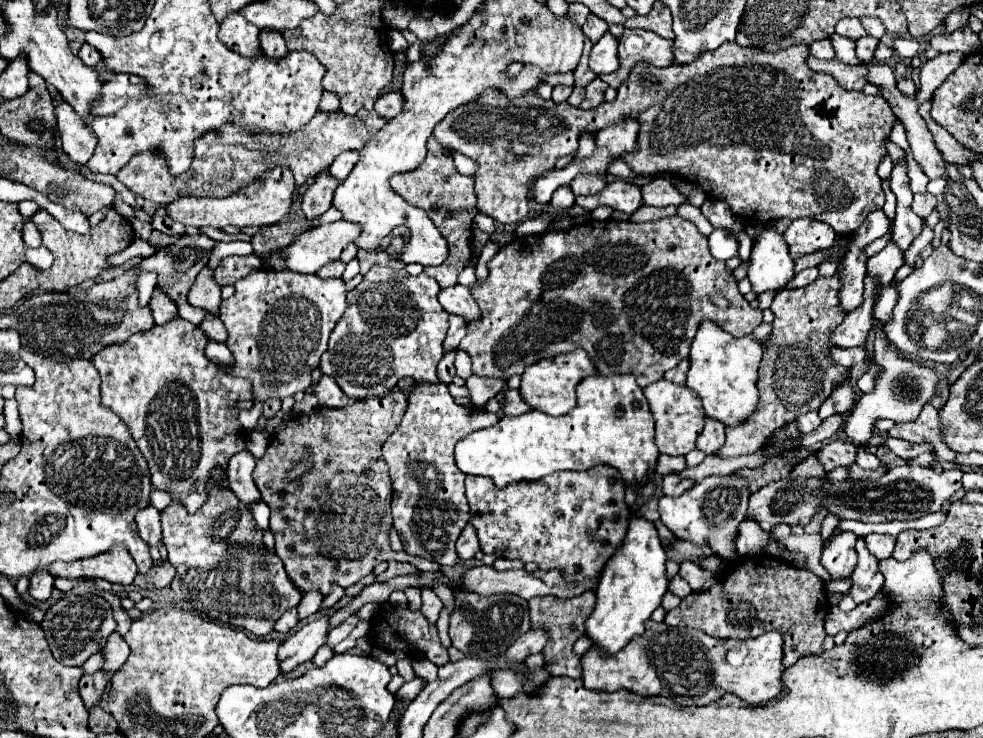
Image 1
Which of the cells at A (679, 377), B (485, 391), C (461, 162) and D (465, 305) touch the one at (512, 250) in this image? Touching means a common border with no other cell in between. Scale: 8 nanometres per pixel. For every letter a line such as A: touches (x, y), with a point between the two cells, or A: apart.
A: touches (673, 367)
B: touches (489, 376)
C: apart
D: touches (477, 304)

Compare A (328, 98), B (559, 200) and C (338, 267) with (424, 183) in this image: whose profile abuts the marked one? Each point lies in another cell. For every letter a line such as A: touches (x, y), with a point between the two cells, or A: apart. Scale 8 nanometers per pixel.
A: apart
B: apart
C: apart

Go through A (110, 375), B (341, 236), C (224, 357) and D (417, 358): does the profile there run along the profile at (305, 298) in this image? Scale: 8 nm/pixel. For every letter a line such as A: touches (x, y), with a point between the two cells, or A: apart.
A: touches (240, 377)
B: touches (288, 269)
C: touches (230, 353)
D: touches (332, 330)

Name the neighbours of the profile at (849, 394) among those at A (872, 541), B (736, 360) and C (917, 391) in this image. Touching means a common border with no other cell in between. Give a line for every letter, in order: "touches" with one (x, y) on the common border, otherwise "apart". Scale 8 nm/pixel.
A: apart
B: apart
C: touches (853, 405)

